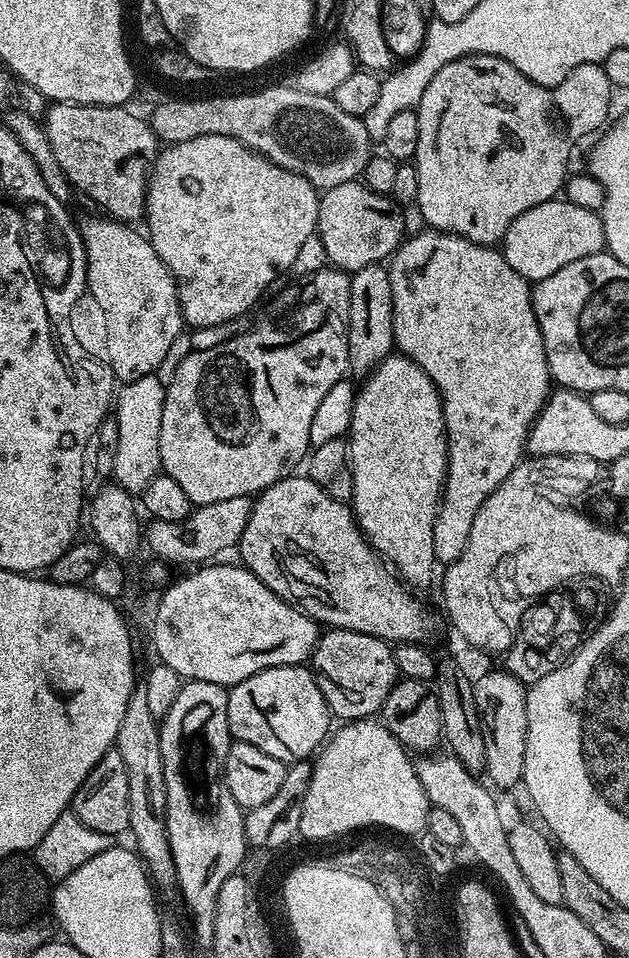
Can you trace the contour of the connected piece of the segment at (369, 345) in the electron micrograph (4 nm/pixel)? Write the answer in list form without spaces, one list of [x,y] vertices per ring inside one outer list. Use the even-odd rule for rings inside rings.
[[[383,263],[371,264],[351,273],[350,318],[348,319],[348,372],[366,378],[386,357],[393,355],[394,322],[390,278]]]

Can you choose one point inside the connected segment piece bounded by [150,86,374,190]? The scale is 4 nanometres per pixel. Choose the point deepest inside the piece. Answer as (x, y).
(308, 134)

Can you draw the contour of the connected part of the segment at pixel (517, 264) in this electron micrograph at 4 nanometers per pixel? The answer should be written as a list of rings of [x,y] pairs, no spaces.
[[[567,198],[547,200],[514,218],[510,230],[506,230],[502,241],[502,251],[506,262],[522,274],[522,278],[535,282],[550,278],[554,270],[578,262],[578,258],[588,258],[590,254],[605,251],[604,218],[599,211],[575,205]]]

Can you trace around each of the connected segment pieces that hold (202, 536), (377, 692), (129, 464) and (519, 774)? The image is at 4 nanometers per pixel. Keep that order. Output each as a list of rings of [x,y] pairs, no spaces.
[[[239,496],[226,498],[222,502],[210,502],[193,507],[192,513],[185,520],[166,522],[152,520],[146,528],[146,548],[153,552],[157,561],[169,566],[175,564],[192,564],[188,566],[204,566],[215,561],[227,548],[235,549],[242,538],[242,530],[246,530],[246,522],[250,522],[253,497]]]
[[[328,628],[325,633],[317,639],[310,667],[316,675],[318,690],[326,698],[329,713],[341,716],[339,719],[344,722],[375,717],[398,679],[393,645],[345,628]]]
[[[155,374],[129,380],[114,400],[114,418],[118,422],[118,450],[112,459],[111,475],[127,492],[142,494],[154,478],[161,475],[158,434],[162,434],[164,385]]]
[[[507,670],[500,672],[484,672],[475,677],[472,689],[474,702],[478,706],[478,714],[482,722],[482,734],[486,742],[486,776],[493,785],[500,788],[512,788],[524,779],[524,763],[526,762],[526,698],[528,688],[514,674]]]

